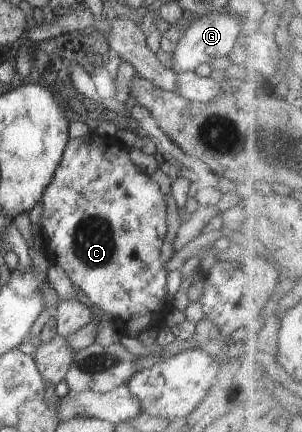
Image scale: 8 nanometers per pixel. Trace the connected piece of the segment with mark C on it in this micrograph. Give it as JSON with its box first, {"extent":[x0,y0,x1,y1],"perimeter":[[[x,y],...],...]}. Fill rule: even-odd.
{"extent":[39,131,175,338],"perimeter":[[[90,131],[85,137],[79,137],[79,139],[70,139],[69,143],[67,143],[67,147],[65,147],[63,159],[61,159],[49,186],[43,193],[43,213],[41,213],[39,225],[42,228],[40,240],[43,243],[43,250],[48,254],[52,263],[59,265],[59,267],[65,271],[67,277],[71,279],[71,283],[87,295],[92,306],[99,307],[101,311],[109,313],[113,320],[117,317],[117,319],[125,321],[127,327],[129,327],[127,336],[138,338],[143,331],[164,324],[166,317],[173,314],[175,308],[171,301],[165,299],[165,284],[169,271],[167,271],[160,258],[161,248],[167,235],[166,197],[163,196],[159,185],[157,185],[149,175],[141,173],[141,171],[131,163],[129,153],[130,148],[119,143],[115,137],[103,135],[98,131]]]}

